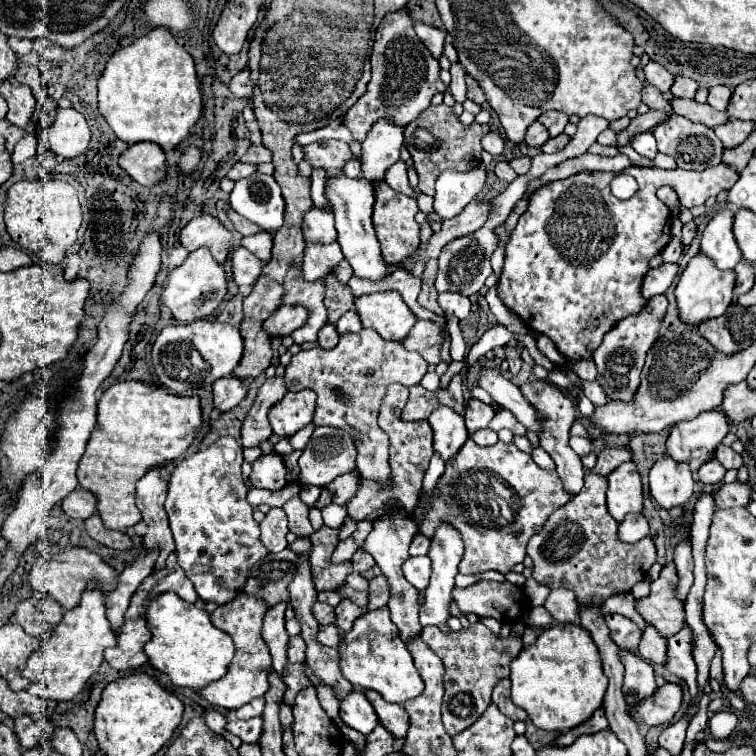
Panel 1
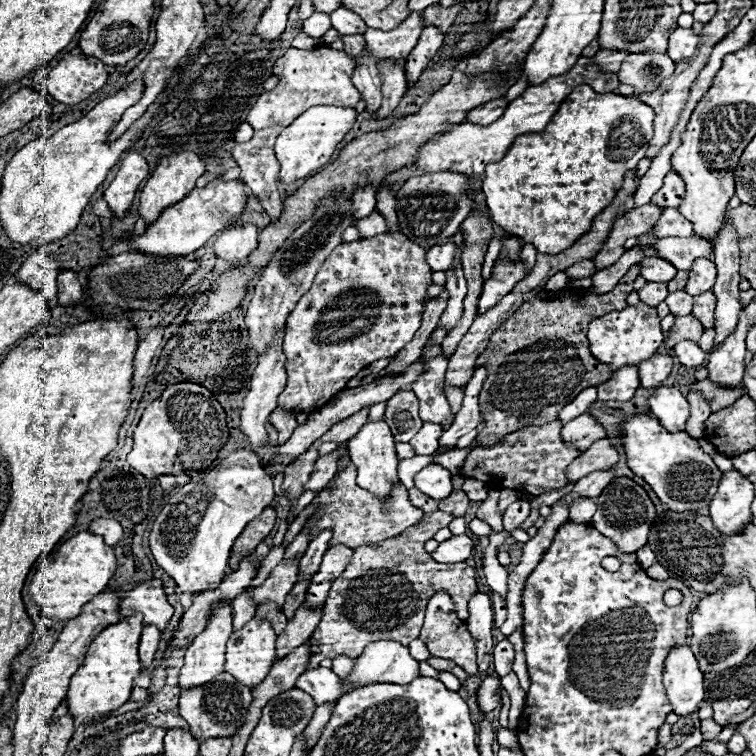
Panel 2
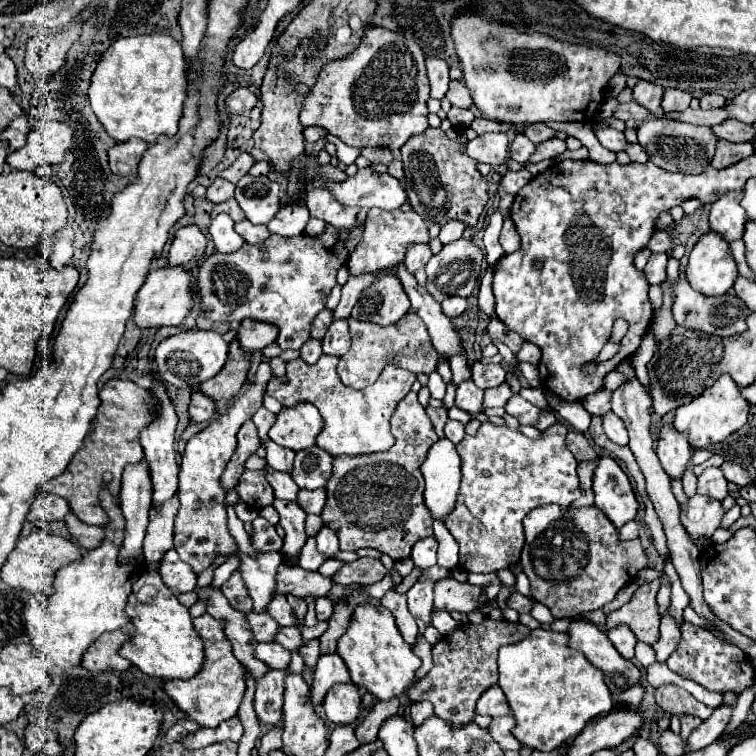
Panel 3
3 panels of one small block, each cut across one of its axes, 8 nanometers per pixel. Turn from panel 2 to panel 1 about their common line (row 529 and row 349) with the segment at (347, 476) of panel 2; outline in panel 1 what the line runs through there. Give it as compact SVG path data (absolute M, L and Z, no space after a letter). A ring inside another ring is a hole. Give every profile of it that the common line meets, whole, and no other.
M362 328L356 334L342 334L340 342L332 350L312 348L292 356L290 366L286 368L288 390L310 388L318 394L316 400L316 426L334 426L344 428L356 440L358 460L356 468L366 480L378 484L388 484L390 480L390 440L388 434L378 428L378 412L382 398L388 392L388 386L402 384L406 388L420 384L422 376L428 372L428 362L410 352L402 342L386 342L374 330Z

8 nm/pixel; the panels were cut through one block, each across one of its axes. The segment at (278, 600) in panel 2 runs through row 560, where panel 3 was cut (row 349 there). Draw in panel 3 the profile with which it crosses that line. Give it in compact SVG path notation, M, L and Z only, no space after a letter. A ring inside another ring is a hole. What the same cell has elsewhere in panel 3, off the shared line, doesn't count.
M356 222L352 228L334 228L332 224L326 224L322 236L300 234L300 236L284 238L272 234L262 244L254 244L254 246L244 244L240 246L240 250L230 254L214 252L206 256L198 266L198 276L194 284L196 300L200 302L202 312L212 322L232 322L232 320L252 318L252 320L274 324L278 326L276 344L280 346L280 350L300 350L302 344L310 338L310 324L314 316L324 308L328 292L336 286L336 272L346 264L350 256L344 244L348 242L356 226L360 224Z

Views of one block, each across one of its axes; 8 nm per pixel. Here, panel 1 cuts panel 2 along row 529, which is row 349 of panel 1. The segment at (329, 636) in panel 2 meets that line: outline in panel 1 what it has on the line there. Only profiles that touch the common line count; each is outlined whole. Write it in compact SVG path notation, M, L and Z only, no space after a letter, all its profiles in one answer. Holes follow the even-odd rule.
M418 320L410 334L404 338L404 346L408 350L418 352L428 364L438 364L440 358L440 348L442 348L442 340L444 340L444 330L442 326L430 322L430 320Z

